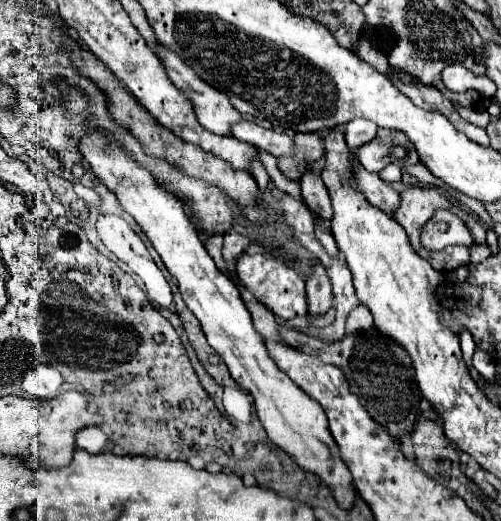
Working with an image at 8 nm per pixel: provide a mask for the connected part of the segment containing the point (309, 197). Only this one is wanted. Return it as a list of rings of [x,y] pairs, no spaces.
[[[307,172],[303,176],[303,180],[301,180],[301,196],[303,196],[305,204],[311,208],[311,212],[317,218],[321,218],[321,220],[331,220],[333,218],[331,200],[329,200],[327,188],[325,188],[319,174]]]

